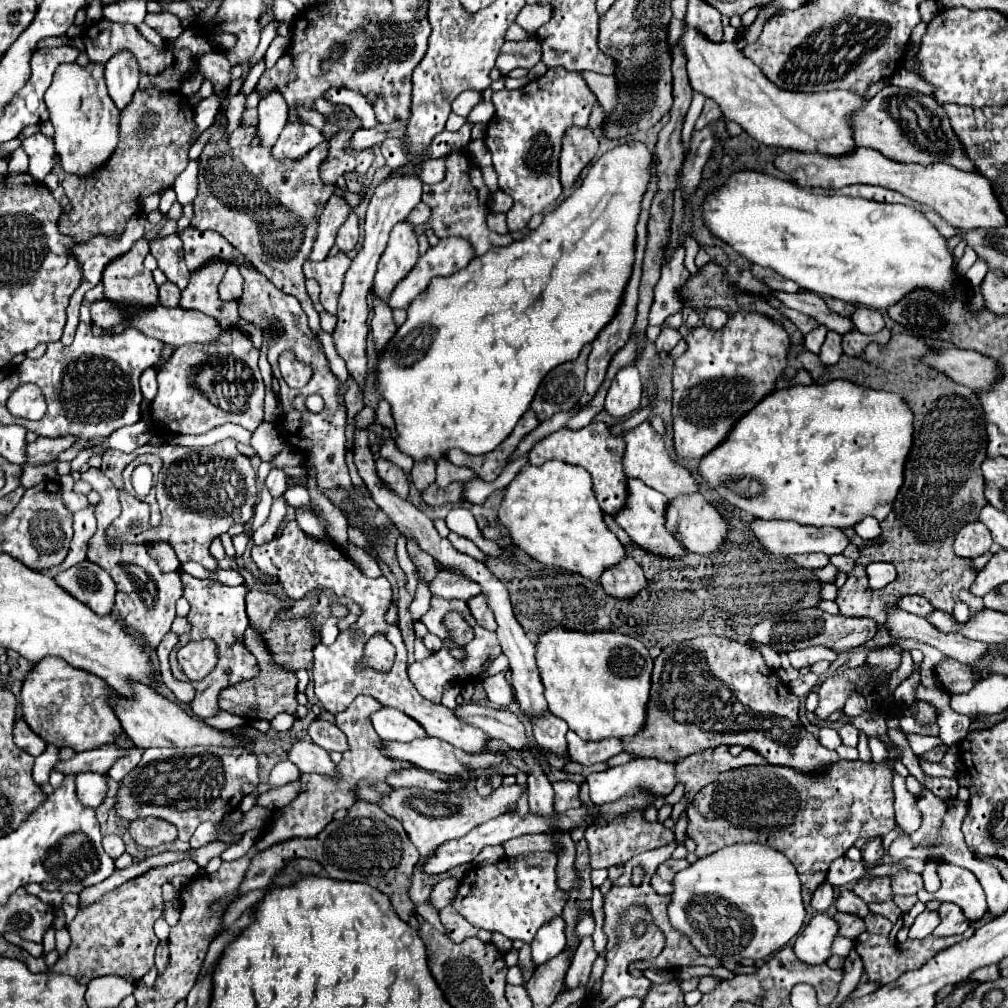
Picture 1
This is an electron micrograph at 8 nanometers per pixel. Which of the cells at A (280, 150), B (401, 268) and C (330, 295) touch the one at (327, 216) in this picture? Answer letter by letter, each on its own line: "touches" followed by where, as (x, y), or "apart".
A: apart
B: apart
C: touches (317, 261)

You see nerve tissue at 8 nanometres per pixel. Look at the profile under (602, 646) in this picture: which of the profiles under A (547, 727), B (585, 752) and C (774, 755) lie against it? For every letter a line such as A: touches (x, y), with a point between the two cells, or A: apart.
A: touches (561, 718)
B: touches (592, 740)
C: touches (646, 704)

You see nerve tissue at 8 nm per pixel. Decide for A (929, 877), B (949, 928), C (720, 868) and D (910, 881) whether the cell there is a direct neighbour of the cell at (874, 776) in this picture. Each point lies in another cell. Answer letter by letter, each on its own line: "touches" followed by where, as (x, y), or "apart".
A: apart
B: apart
C: touches (770, 848)
D: apart

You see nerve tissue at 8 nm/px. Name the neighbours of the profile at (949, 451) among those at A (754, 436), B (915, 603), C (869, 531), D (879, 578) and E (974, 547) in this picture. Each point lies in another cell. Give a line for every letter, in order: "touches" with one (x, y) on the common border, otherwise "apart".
A: touches (909, 450)
B: touches (919, 595)
C: touches (877, 538)
D: touches (889, 582)
E: touches (955, 538)

